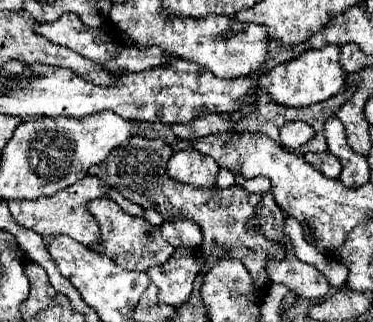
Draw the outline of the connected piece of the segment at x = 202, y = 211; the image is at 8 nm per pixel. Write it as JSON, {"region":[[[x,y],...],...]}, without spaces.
{"region":[[[134,137],[128,145],[122,145],[104,161],[102,165],[94,165],[88,169],[88,175],[102,179],[108,185],[114,185],[126,199],[138,203],[144,209],[156,209],[166,221],[190,219],[200,225],[204,241],[200,251],[204,253],[206,263],[202,265],[204,273],[218,261],[218,257],[236,257],[240,259],[248,271],[252,271],[252,279],[260,289],[260,299],[266,295],[268,289],[268,273],[264,273],[264,257],[272,253],[272,257],[284,257],[282,249],[272,249],[266,237],[262,235],[260,227],[248,227],[248,221],[256,219],[258,205],[262,201],[260,193],[248,193],[240,185],[232,185],[228,189],[192,189],[190,185],[180,185],[166,175],[166,161],[172,157],[170,145],[162,139],[142,139]]]}

